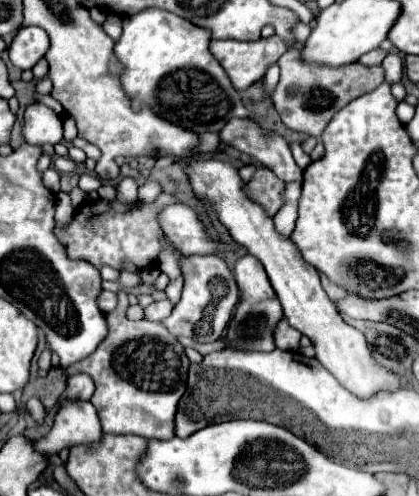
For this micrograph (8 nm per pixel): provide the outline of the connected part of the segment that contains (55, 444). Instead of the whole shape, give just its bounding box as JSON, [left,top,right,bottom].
[34,399,100,455]

